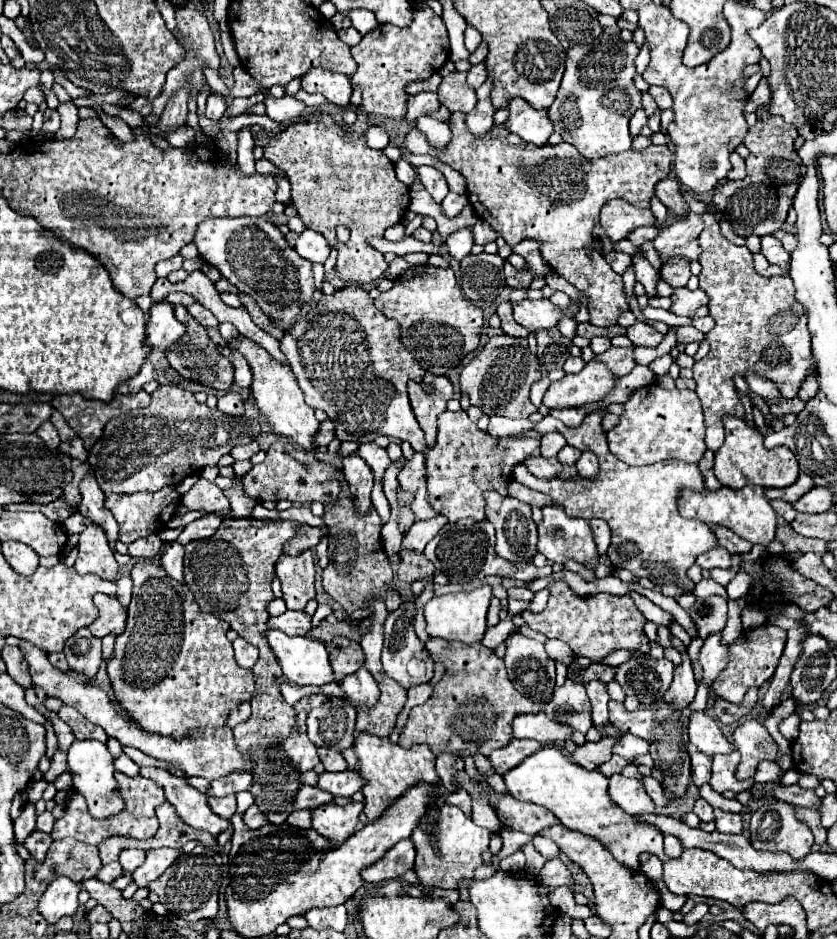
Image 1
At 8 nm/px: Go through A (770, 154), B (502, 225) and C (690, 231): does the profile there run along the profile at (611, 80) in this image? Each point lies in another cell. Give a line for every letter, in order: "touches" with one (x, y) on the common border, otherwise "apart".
A: apart
B: touches (594, 159)
C: apart

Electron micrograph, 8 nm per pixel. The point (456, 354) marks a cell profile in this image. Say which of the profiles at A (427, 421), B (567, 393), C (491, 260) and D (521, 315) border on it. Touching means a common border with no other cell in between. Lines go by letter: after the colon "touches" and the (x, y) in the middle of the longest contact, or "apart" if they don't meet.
A: touches (435, 373)
B: apart
C: touches (465, 296)
D: apart

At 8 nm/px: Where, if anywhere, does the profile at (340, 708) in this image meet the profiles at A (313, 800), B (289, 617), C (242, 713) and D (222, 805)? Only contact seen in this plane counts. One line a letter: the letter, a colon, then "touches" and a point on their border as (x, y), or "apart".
A: apart
B: apart
C: apart
D: apart

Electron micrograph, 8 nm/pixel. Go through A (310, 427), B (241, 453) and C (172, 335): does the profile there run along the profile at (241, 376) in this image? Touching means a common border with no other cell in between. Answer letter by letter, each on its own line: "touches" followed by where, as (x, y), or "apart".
A: touches (246, 361)
B: apart
C: apart

